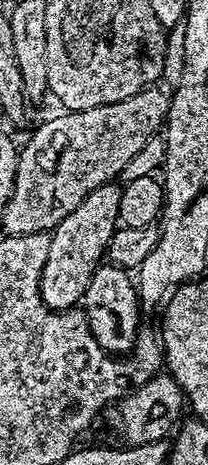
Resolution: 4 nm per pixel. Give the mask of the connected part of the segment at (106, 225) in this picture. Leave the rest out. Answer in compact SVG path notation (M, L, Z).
M120 184L100 185L49 233L47 263L43 263L43 271L37 281L39 295L49 309L71 309L84 302L87 283L91 283L91 275L102 264L109 240L113 237L120 198Z

